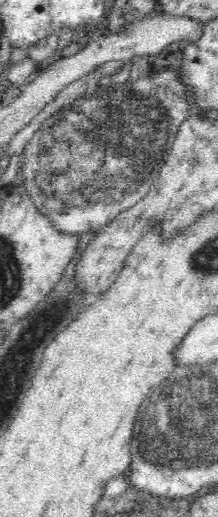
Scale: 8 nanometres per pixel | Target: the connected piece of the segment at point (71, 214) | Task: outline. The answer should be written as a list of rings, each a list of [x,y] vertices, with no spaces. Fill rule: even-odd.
[[[162,69],[154,74],[154,77],[142,78],[137,82],[114,83],[110,86],[100,86],[87,97],[74,99],[72,103],[63,105],[60,110],[51,115],[40,126],[38,131],[34,131],[32,139],[23,147],[22,164],[20,165],[20,173],[22,173],[22,187],[25,193],[29,196],[35,208],[49,219],[50,224],[54,225],[54,230],[64,234],[81,235],[88,231],[99,231],[108,226],[111,221],[123,211],[130,207],[134,207],[135,203],[146,197],[146,193],[150,191],[150,187],[154,187],[154,181],[158,179],[158,175],[163,163],[166,163],[167,155],[172,143],[174,143],[175,135],[178,133],[182,122],[192,112],[193,105],[189,105],[183,99],[183,85],[177,81],[175,69]]]

